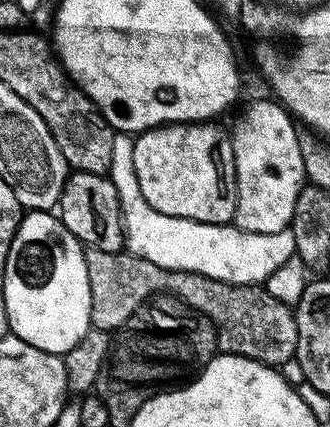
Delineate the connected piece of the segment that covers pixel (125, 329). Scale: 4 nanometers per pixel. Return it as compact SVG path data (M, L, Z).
M174 294L157 296L141 304L127 315L119 328L113 329L110 353L106 356L106 365L102 367L100 380L102 388L113 388L118 394L136 392L140 394L140 398L149 401L161 390L162 384L170 384L173 380L185 381L201 372L218 352L216 326L209 318L192 308L185 299Z

